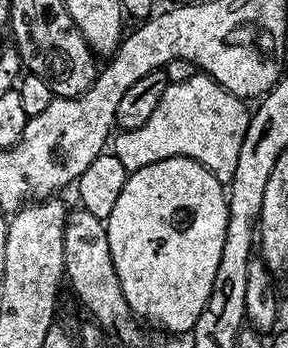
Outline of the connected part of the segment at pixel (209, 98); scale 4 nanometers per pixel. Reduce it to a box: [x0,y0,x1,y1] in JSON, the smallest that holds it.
[111,71,250,183]

